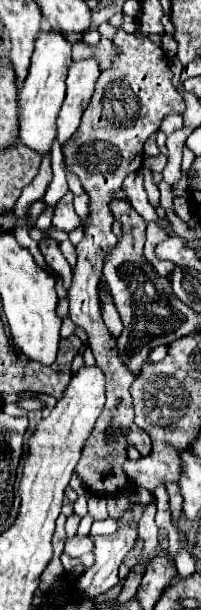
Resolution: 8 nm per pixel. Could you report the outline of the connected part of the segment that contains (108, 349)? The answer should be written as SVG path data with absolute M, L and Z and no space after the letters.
M117 31L113 43L121 49L121 55L115 59L113 67L103 71L97 79L95 93L87 111L83 113L79 131L63 145L63 165L69 171L75 171L81 185L85 187L91 199L91 221L85 225L85 239L77 245L77 265L73 269L73 285L69 289L69 313L75 325L79 325L87 337L89 347L97 359L97 365L103 369L107 377L107 403L85 443L85 465L79 465L79 479L87 491L109 495L123 493L131 487L127 473L123 471L123 463L127 457L127 435L123 427L133 423L133 405L129 387L135 379L127 367L123 367L123 359L119 359L117 337L111 335L107 325L103 323L101 303L99 303L99 281L107 255L111 255L117 237L111 231L111 207L109 203L115 199L113 193L121 191L123 179L141 169L143 163L143 143L151 133L161 127L161 121L167 115L179 113L183 115L183 95L175 91L171 79L173 73L169 69L165 53L155 47L149 39L135 37Z

